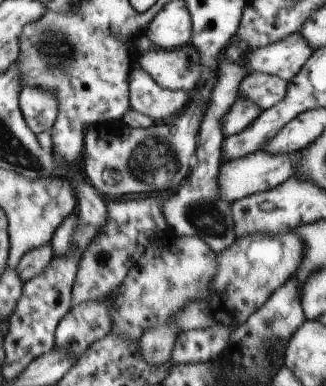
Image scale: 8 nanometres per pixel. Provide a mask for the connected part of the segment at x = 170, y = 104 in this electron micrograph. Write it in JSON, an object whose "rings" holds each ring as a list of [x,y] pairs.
{"rings":[[[139,67],[130,71],[127,84],[130,109],[150,117],[154,123],[170,121],[189,103],[190,94],[188,92],[161,88]]]}

